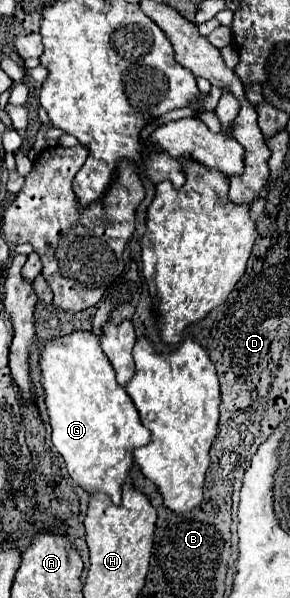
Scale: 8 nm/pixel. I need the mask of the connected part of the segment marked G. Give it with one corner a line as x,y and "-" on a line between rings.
72,331
70,335
46,341
40,347
40,383
52,427
52,445
64,457
70,477
88,493
104,491
114,505
120,505
122,483
134,463
132,449
146,445
150,441
150,433
140,423
138,409
130,401
130,395
122,385
118,385
116,371
100,349
100,337
92,331

